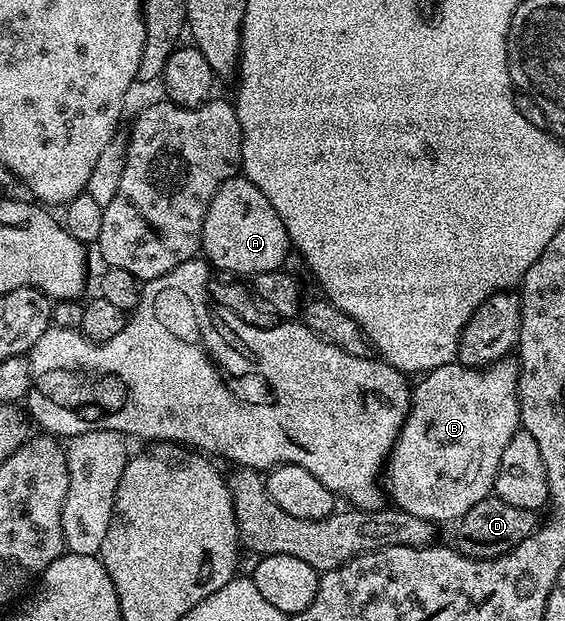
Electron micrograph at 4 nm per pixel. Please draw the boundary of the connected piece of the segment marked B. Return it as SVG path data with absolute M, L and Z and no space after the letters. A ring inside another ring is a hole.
M512 357L498 359L483 369L464 367L453 361L427 372L421 378L424 380L411 388L412 404L408 407L408 416L392 447L392 454L386 460L386 491L399 510L428 519L433 525L451 524L459 521L466 509L474 509L478 501L493 494L498 461L502 461L510 437L521 430L519 376L519 362Z

